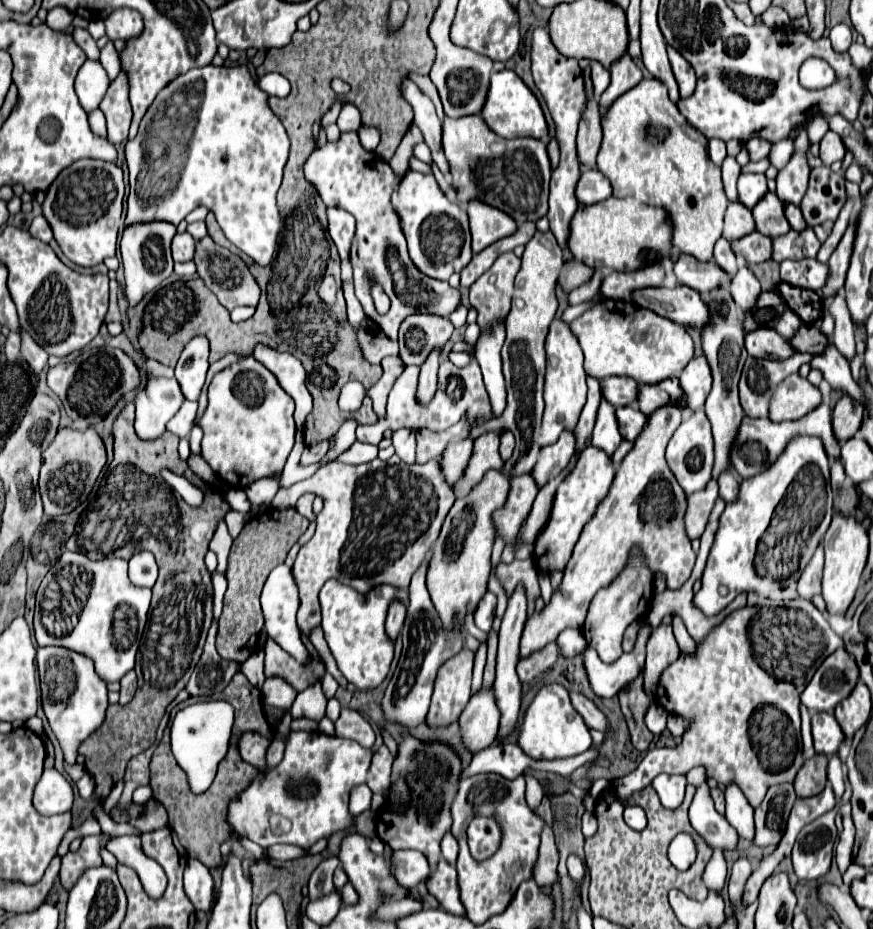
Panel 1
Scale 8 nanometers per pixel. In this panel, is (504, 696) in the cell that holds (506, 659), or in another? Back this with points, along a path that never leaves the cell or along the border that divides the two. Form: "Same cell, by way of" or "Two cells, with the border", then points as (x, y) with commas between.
Same cell, by way of (506, 678)

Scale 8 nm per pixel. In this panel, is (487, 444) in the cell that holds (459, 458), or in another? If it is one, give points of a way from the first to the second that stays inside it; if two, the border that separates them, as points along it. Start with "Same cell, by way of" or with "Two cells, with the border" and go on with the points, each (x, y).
Two cells, with the border (453, 486), (460, 480), (460, 477), (464, 475), (464, 469), (468, 466), (468, 463), (470, 462), (472, 456), (472, 447), (474, 447), (474, 440)

